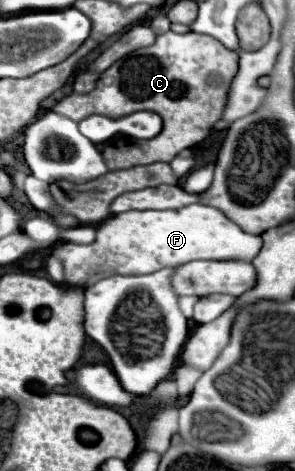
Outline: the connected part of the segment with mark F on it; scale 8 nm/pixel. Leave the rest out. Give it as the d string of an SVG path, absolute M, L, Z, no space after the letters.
M190 204L180 210L144 210L110 216L96 228L96 240L88 246L58 244L52 254L64 264L64 282L88 288L112 274L152 274L166 266L180 266L192 260L254 260L262 238L244 234L228 222L220 210L204 204Z

